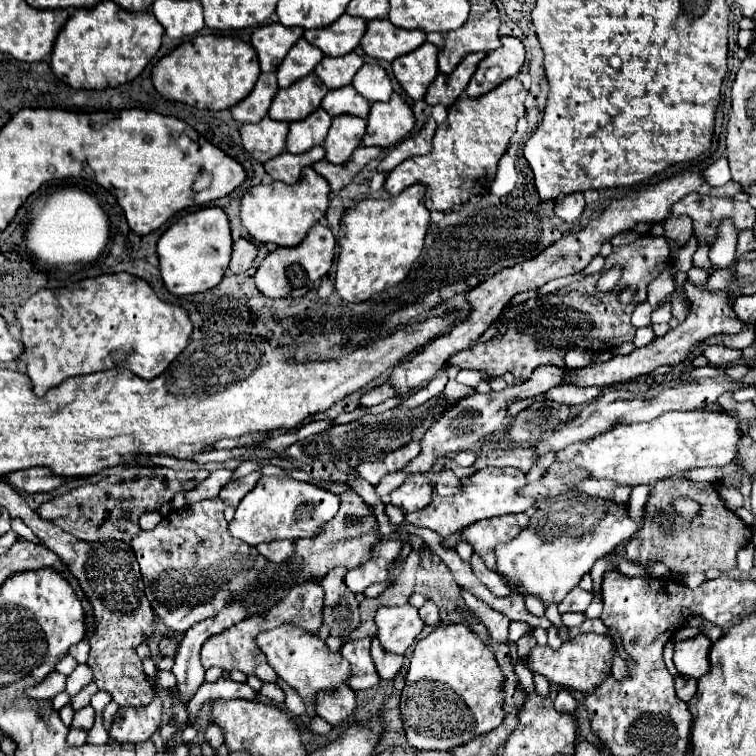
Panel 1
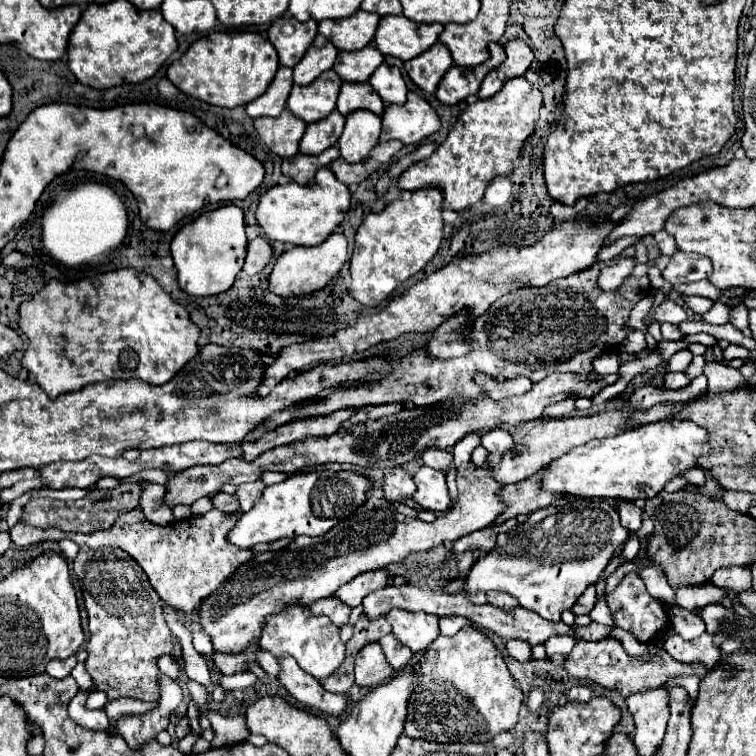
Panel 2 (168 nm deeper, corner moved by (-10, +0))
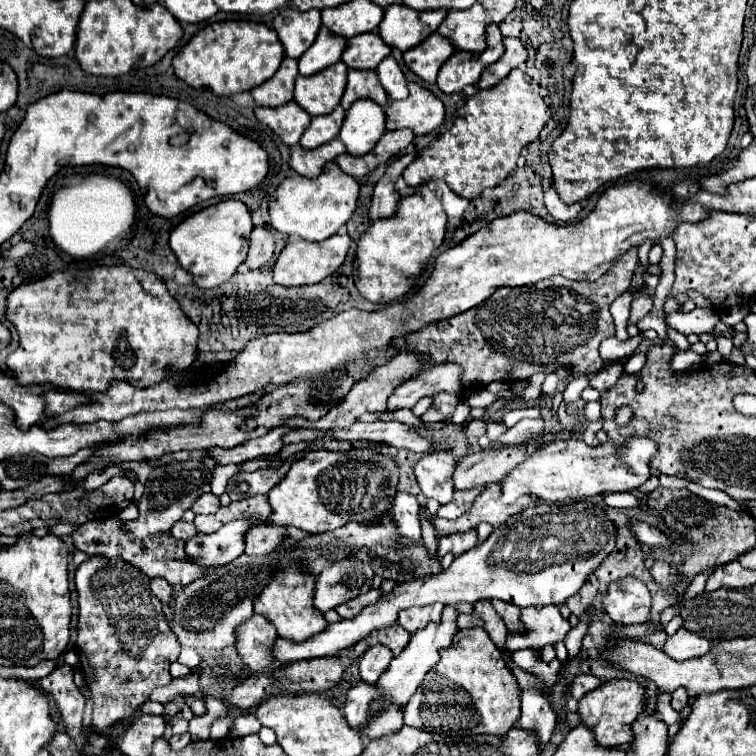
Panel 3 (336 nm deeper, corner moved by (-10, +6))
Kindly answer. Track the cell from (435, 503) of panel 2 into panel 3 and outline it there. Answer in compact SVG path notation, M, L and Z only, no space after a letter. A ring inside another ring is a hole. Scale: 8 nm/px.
M432 451L426 453L414 467L418 485L426 497L436 499L440 505L452 501L452 471L456 467L456 459L450 451Z

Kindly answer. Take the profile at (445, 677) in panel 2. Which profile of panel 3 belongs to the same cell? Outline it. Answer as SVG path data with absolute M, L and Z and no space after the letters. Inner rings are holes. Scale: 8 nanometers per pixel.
M482 627L462 629L448 649L440 651L440 661L426 673L418 691L404 707L408 727L438 731L440 735L506 735L516 721L520 707L520 687L508 669L502 651L492 643Z

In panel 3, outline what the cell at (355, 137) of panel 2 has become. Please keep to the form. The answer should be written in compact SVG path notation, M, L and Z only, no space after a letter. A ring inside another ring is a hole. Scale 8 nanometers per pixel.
M358 99L346 111L346 119L340 129L340 139L350 155L366 155L370 149L374 149L384 131L384 109L370 99Z

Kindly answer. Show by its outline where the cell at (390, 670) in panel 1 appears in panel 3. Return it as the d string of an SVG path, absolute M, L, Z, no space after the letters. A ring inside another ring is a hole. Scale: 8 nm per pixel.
M394 623L394 625L390 625L390 627L386 627L386 629L382 629L382 631L378 633L378 641L380 641L382 645L390 647L390 651L392 651L394 655L400 655L402 649L406 647L406 643L410 641L410 633L408 633L404 627L400 627L398 623Z

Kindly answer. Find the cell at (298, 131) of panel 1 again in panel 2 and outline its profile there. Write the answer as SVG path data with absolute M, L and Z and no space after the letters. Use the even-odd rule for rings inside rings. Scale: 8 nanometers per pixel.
M334 109L326 119L308 123L304 137L300 139L300 153L322 153L336 145L344 129L344 117Z

